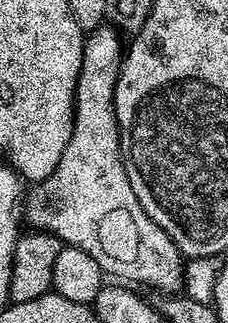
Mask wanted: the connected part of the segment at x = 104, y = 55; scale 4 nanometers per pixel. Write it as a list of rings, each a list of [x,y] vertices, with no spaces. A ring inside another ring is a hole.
[[[93,32],[84,42],[70,143],[66,143],[56,170],[46,180],[31,186],[22,213],[33,230],[50,232],[64,245],[86,251],[105,274],[113,273],[124,283],[141,281],[152,289],[161,289],[161,294],[172,295],[183,286],[186,261],[170,235],[146,215],[134,195],[134,187],[130,187],[120,154],[120,128],[114,103],[122,60],[121,38],[115,32],[104,32]]]

